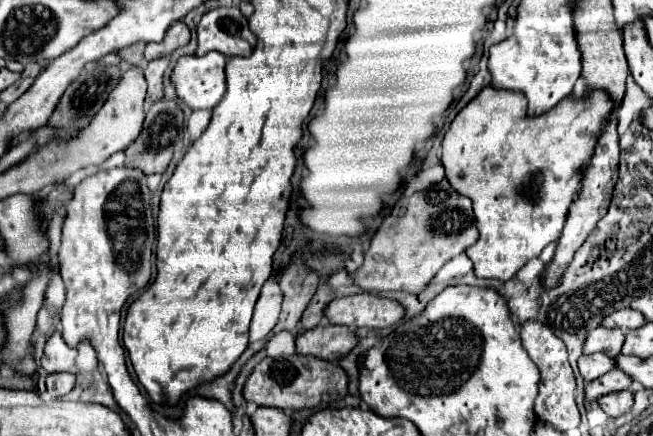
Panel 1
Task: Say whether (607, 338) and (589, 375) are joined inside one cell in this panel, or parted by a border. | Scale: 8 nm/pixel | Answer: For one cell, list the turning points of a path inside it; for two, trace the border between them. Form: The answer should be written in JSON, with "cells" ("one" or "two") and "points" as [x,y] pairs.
{"cells":"two","points":[[583,354],[593,355],[594,353],[600,352],[609,355],[610,357],[617,358]]}

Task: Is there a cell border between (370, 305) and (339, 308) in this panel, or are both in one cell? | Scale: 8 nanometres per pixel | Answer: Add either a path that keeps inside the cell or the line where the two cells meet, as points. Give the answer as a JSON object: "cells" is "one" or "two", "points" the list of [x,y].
{"cells":"one","points":[[355,307]]}

